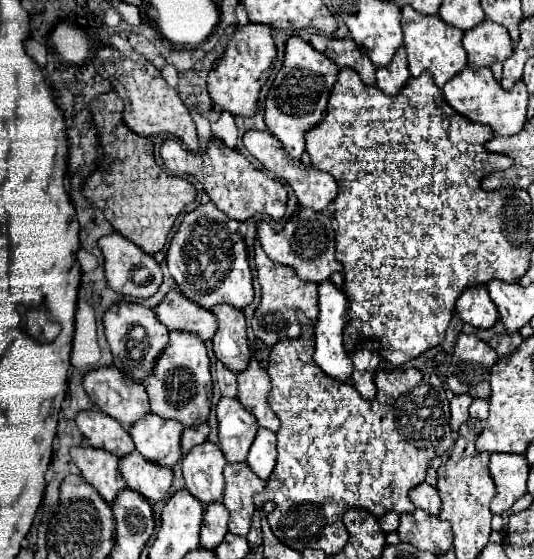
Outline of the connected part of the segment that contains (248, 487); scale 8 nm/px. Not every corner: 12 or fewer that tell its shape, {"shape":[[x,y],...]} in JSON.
{"shape":[[227,464],[223,504],[229,532],[247,536],[255,512],[253,494],[263,492],[245,464]]}

